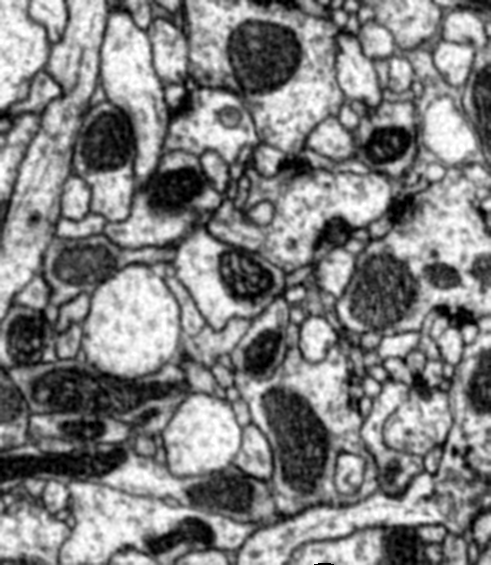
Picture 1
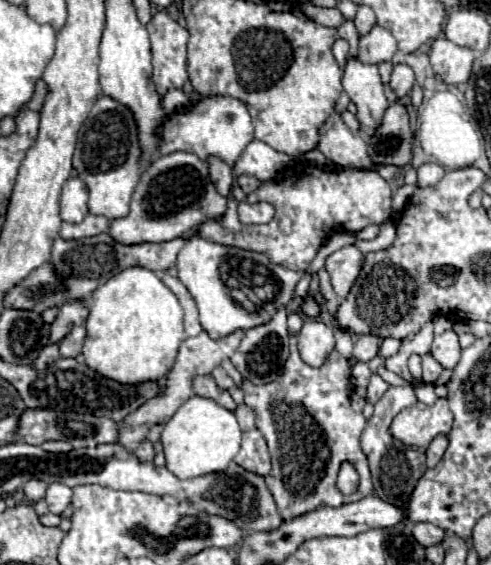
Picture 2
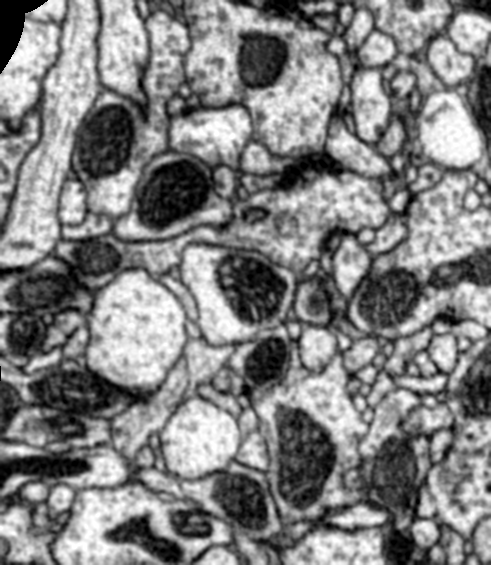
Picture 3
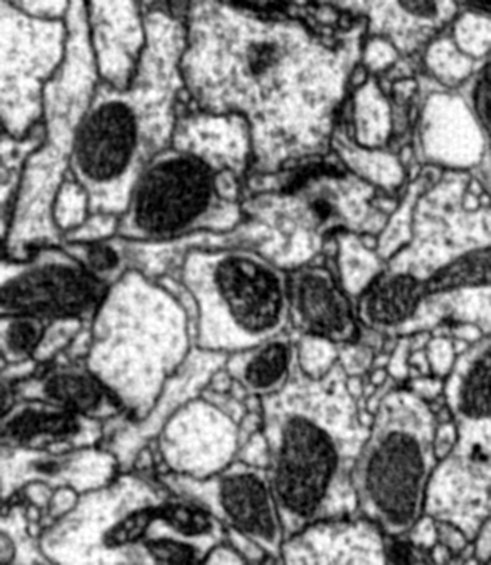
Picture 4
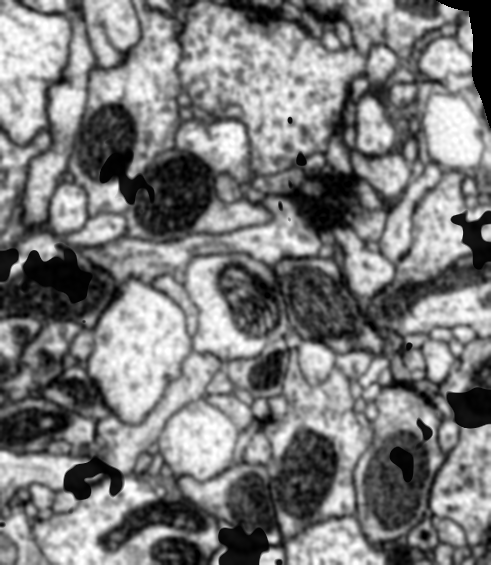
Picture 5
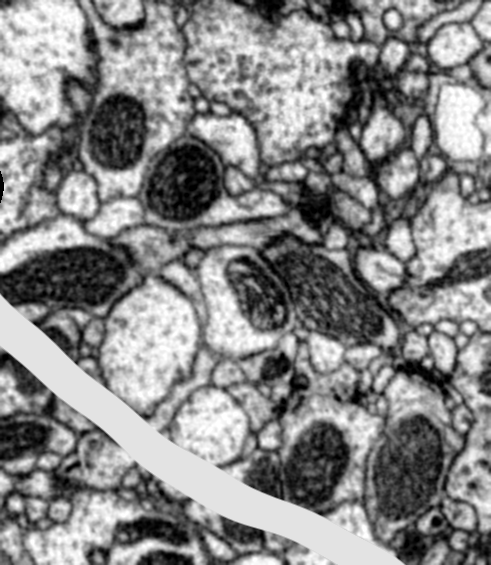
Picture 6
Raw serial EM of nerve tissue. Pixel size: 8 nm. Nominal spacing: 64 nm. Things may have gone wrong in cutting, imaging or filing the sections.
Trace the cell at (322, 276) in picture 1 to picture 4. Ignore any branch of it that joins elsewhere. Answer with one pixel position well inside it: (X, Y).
(359, 267)

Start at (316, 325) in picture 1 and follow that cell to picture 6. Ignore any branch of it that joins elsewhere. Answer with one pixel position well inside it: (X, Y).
(327, 354)

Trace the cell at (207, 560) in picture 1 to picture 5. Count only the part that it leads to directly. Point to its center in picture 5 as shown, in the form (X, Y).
(266, 563)

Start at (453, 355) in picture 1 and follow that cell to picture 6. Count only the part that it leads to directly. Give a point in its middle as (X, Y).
(443, 348)

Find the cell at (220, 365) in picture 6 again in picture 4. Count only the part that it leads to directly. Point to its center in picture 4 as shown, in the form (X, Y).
(222, 382)

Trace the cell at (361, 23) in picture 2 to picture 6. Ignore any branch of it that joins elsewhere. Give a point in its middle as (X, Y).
(287, 75)

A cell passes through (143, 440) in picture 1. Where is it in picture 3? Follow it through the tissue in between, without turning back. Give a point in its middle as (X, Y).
(145, 459)

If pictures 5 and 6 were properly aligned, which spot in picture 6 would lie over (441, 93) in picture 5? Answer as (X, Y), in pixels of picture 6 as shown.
(451, 80)

